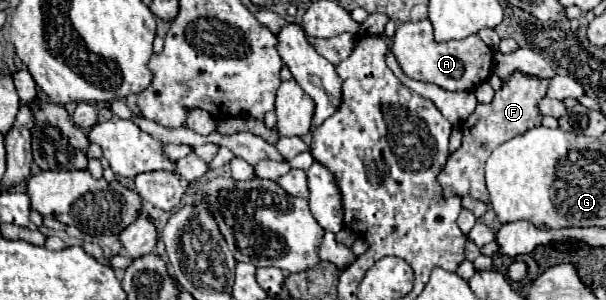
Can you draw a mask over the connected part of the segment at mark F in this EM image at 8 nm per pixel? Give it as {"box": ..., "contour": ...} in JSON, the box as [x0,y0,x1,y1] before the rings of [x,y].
{"box":[438,73,548,205],"contour":[[[514,73],[502,85],[502,89],[496,91],[492,103],[476,107],[476,111],[466,119],[468,129],[462,129],[462,145],[454,153],[450,153],[444,169],[438,175],[438,183],[442,185],[444,197],[470,195],[472,199],[484,201],[486,205],[490,203],[488,191],[484,185],[484,163],[494,147],[540,125],[538,101],[544,97],[546,87],[548,87],[546,79],[528,77],[524,73]]]}

